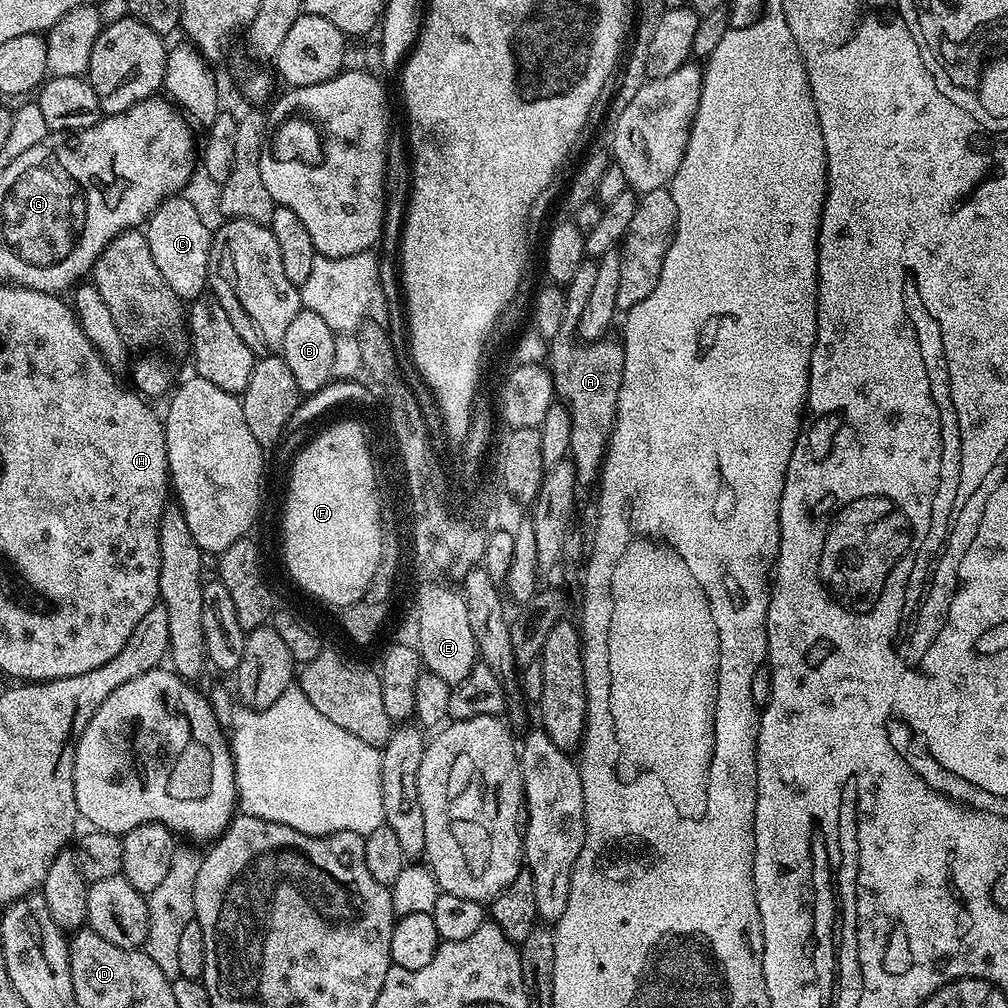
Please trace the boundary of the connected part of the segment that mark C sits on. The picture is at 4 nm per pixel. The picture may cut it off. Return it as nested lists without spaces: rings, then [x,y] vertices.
[[[177,194],[161,200],[146,221],[146,235],[154,266],[166,278],[166,286],[174,290],[181,301],[191,302],[205,295],[208,284],[208,259],[212,256],[212,236],[200,217],[200,212],[187,200],[187,195]]]

